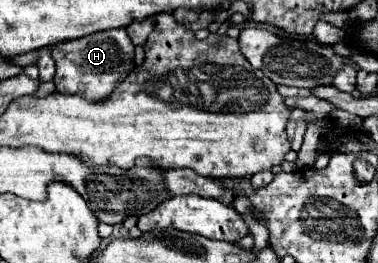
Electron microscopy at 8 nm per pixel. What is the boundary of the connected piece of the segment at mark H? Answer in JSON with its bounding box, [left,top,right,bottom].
[52,27,134,101]

